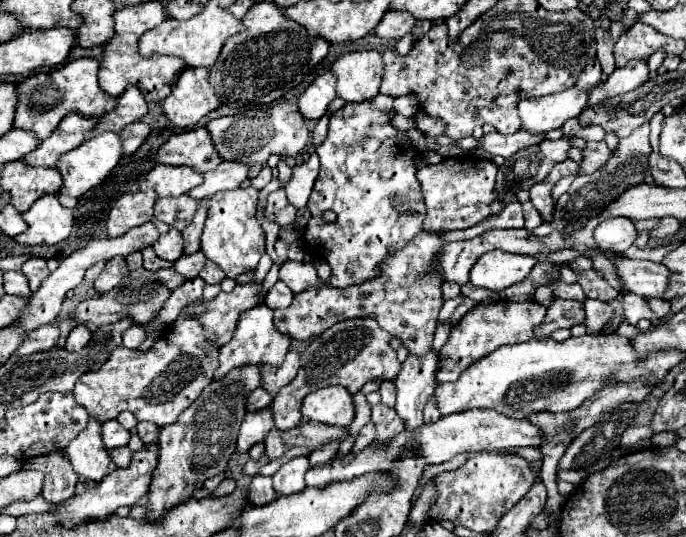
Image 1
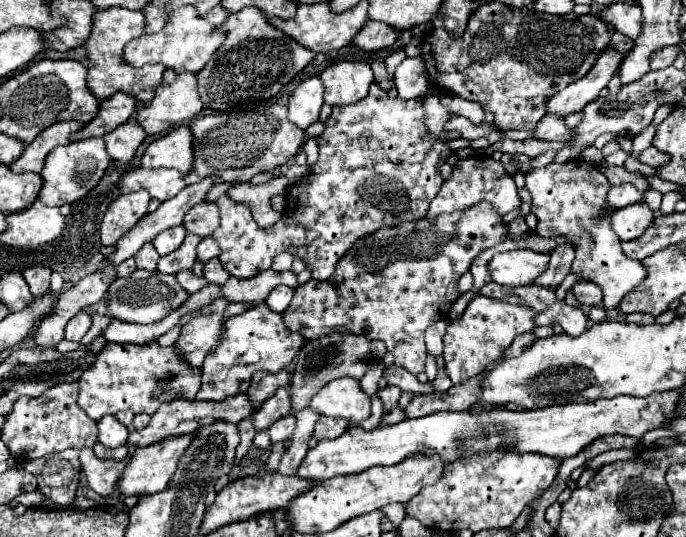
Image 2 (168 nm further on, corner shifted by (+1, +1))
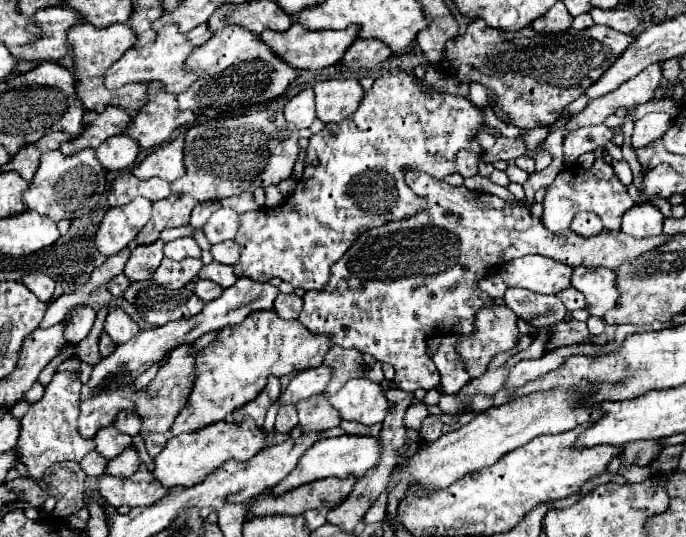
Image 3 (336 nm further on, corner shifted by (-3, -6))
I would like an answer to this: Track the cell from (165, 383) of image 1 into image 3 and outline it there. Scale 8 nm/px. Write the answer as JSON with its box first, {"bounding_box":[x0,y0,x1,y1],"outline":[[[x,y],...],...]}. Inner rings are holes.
{"bounding_box":[79,372,139,438],"outline":[[[117,372],[115,376],[107,378],[103,386],[95,388],[89,398],[81,402],[79,432],[83,432],[87,438],[93,438],[101,428],[111,426],[119,412],[137,414],[135,404],[131,402],[131,396],[137,392],[139,390],[127,372]]]}

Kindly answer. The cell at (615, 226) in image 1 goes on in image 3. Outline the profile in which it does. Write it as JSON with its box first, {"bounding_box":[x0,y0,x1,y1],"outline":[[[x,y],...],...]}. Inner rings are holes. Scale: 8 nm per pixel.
{"bounding_box":[621,204,665,238],"outline":[[[635,204],[625,212],[621,230],[633,238],[657,236],[663,230],[663,220],[665,216],[653,204]]]}

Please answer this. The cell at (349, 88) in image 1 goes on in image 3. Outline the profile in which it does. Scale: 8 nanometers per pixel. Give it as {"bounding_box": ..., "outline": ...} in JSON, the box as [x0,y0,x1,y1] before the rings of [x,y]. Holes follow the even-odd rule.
{"bounding_box":[313,80,365,124],"outline":[[[323,80],[313,86],[317,118],[325,124],[349,118],[361,104],[365,90],[357,80]]]}

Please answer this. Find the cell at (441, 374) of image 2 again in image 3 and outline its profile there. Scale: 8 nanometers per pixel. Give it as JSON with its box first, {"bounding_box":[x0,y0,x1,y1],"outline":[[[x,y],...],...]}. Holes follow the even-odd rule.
{"bounding_box":[433,336,469,394],"outline":[[[443,336],[437,352],[433,354],[433,362],[441,374],[441,390],[443,394],[455,394],[463,384],[467,384],[469,376],[463,372],[463,364],[459,364],[459,356],[455,356],[455,336]]]}

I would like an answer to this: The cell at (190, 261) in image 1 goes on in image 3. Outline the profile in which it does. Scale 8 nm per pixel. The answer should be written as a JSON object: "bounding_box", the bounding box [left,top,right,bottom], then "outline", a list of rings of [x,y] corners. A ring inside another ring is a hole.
{"bounding_box":[211,240,239,264],"outline":[[[225,240],[211,246],[213,260],[219,264],[235,264],[239,260],[239,246],[233,240]]]}

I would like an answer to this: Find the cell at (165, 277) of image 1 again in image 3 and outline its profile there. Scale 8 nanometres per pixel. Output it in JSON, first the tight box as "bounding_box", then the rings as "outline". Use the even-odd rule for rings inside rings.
{"bounding_box":[193,278,223,302],"outline":[[[197,278],[195,280],[195,288],[193,288],[193,294],[199,296],[203,302],[209,302],[209,300],[215,300],[219,294],[223,292],[223,288],[215,282],[209,282],[209,280],[201,280]]]}

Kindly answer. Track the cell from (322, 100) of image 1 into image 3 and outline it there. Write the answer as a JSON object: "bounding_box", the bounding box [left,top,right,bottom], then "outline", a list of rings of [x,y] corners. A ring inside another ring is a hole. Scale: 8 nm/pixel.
{"bounding_box":[285,88,317,128],"outline":[[[305,88],[297,96],[291,98],[291,102],[285,106],[285,118],[297,128],[309,128],[317,114],[315,114],[315,94],[313,88]]]}

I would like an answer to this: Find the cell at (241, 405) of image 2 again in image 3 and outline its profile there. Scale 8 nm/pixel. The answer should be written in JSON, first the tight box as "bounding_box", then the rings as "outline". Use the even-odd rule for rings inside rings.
{"bounding_box":[105,446,143,478],"outline":[[[129,446],[125,452],[121,452],[117,458],[113,458],[109,462],[109,466],[107,466],[105,472],[107,474],[113,474],[113,476],[127,478],[127,476],[133,476],[139,470],[141,464],[143,464],[143,460],[139,458],[137,448],[135,446]]]}

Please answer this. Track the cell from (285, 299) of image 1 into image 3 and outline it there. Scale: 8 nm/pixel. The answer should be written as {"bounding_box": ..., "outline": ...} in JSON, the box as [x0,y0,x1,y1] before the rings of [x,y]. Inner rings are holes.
{"bounding_box":[275,294,303,320],"outline":[[[279,294],[275,298],[275,312],[279,318],[283,320],[291,320],[291,318],[297,318],[299,312],[301,312],[301,306],[303,306],[303,300],[295,294]]]}

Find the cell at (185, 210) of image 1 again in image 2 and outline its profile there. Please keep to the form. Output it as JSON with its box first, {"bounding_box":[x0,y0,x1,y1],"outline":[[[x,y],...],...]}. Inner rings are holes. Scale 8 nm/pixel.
{"bounding_box":[183,203,219,237],"outline":[[[199,203],[187,211],[183,227],[199,237],[209,237],[219,227],[219,207],[215,203]]]}

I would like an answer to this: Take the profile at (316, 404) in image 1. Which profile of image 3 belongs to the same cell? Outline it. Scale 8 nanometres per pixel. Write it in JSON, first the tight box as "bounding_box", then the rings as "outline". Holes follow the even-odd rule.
{"bounding_box":[329,378,389,426],"outline":[[[367,378],[349,380],[335,396],[329,398],[329,402],[341,414],[341,420],[353,420],[367,426],[383,422],[389,412],[383,386]]]}

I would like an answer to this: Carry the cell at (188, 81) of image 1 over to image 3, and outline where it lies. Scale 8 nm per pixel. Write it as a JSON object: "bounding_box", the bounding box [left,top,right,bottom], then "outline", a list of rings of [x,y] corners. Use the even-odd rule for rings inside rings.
{"bounding_box":[127,82,195,148],"outline":[[[149,82],[149,102],[133,120],[133,128],[127,130],[141,148],[161,146],[169,140],[171,132],[179,126],[193,124],[195,114],[191,110],[181,112],[177,108],[177,96],[169,94],[163,84]]]}

